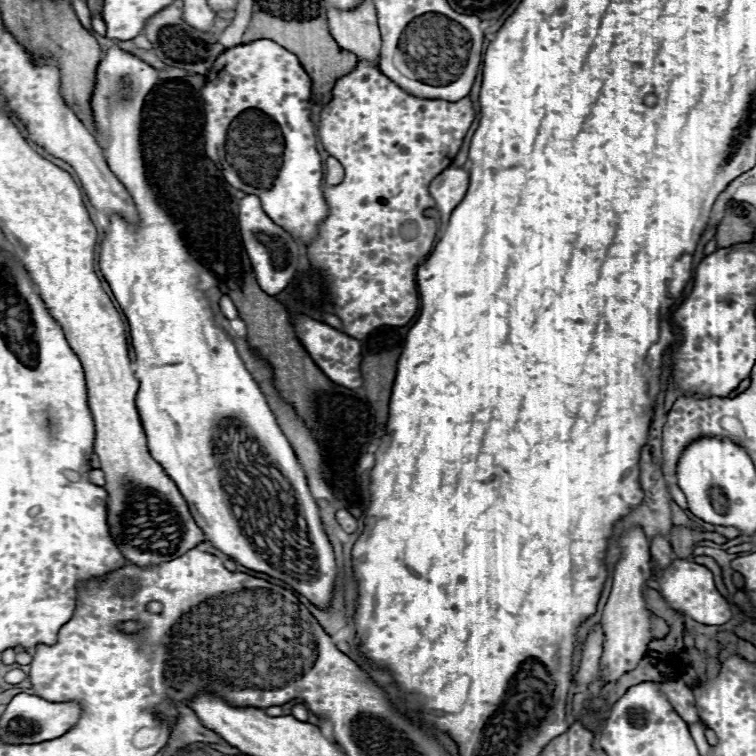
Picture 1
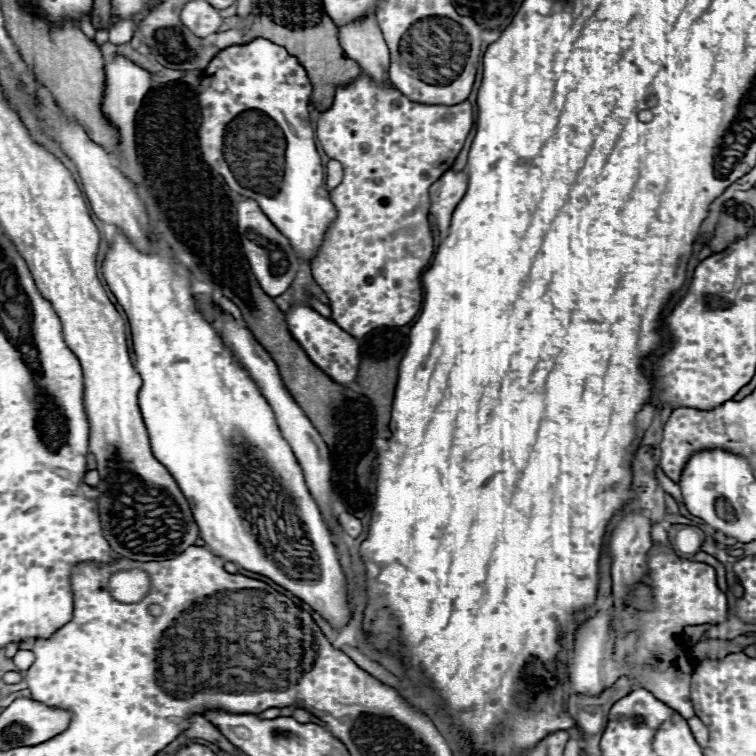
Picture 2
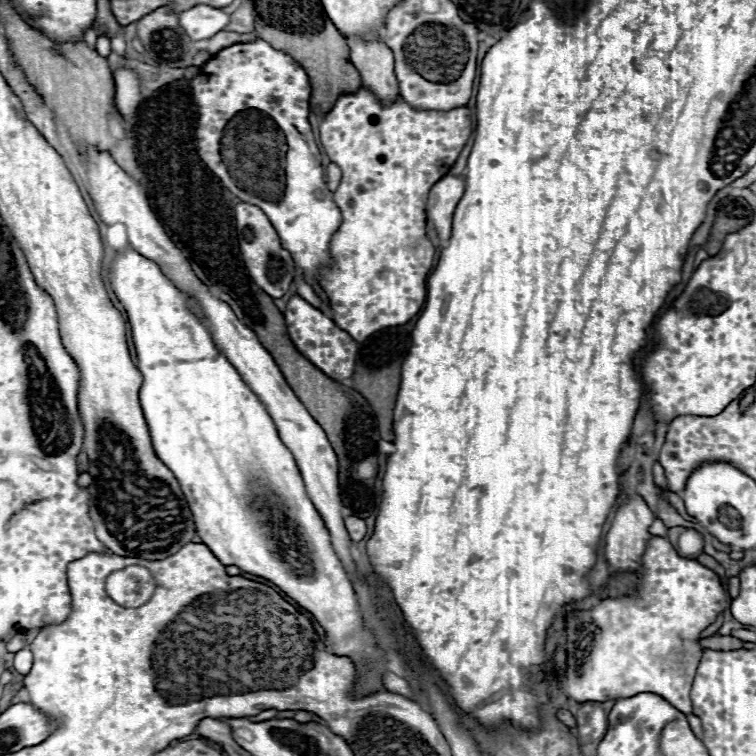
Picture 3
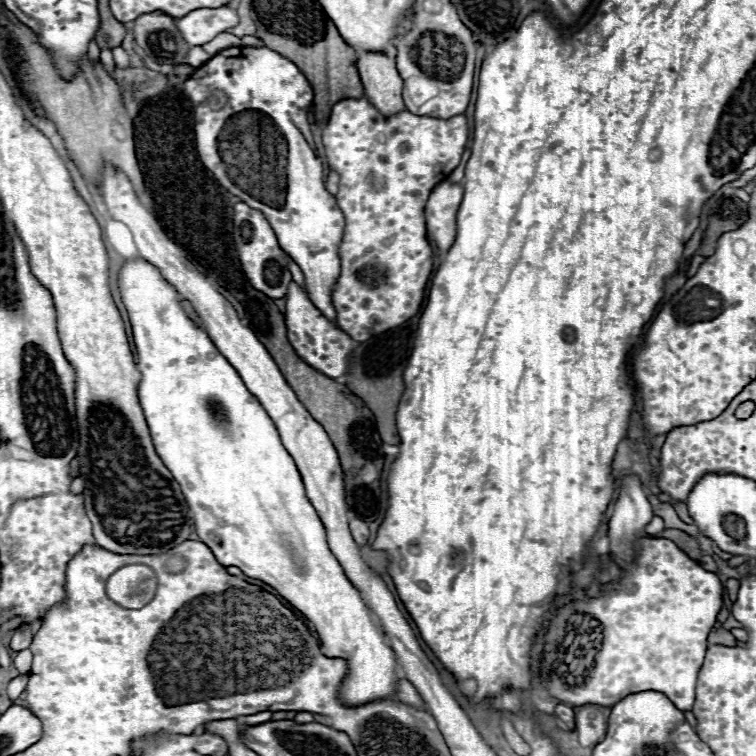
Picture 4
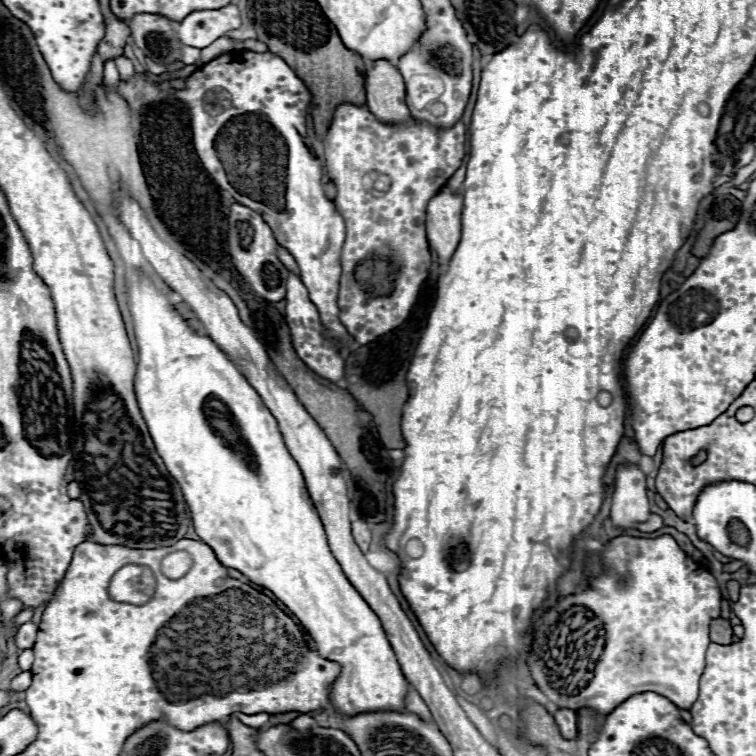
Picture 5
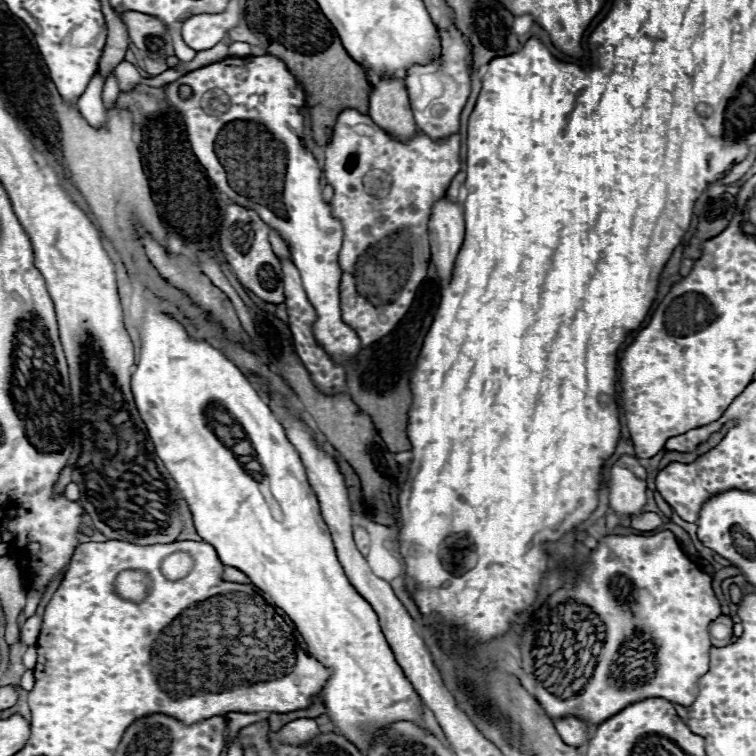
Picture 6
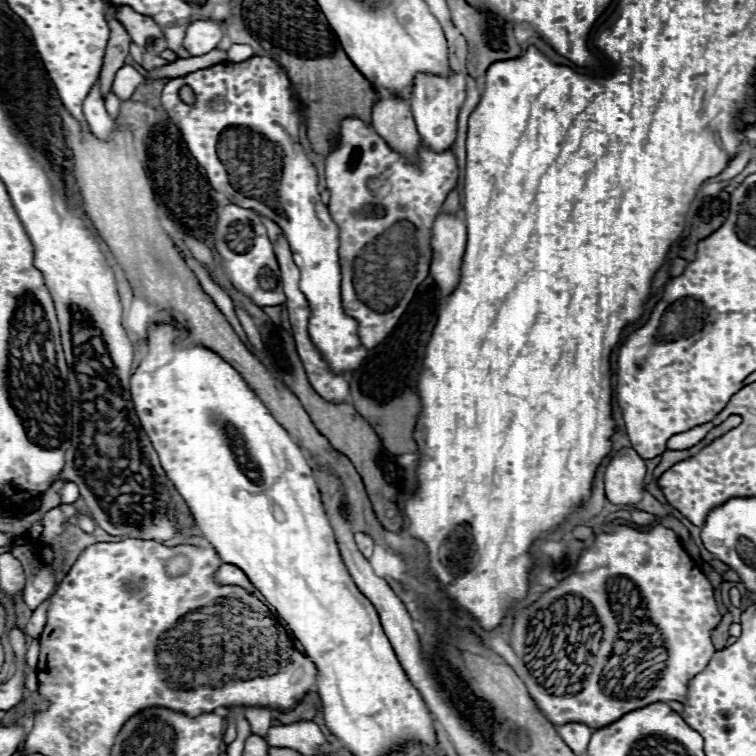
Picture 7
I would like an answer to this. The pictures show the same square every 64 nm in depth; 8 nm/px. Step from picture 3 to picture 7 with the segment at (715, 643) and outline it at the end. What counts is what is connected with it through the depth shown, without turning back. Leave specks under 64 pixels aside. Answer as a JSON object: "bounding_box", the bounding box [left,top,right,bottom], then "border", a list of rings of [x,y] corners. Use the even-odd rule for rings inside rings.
{"bounding_box":[712,614,732,650],"border":[[[724,614],[724,616],[722,616],[722,622],[712,630],[712,642],[714,642],[714,646],[716,646],[718,650],[722,650],[724,644],[726,644],[726,640],[730,638],[730,634],[728,634],[730,624],[732,624],[732,616],[730,616],[730,614]]]}

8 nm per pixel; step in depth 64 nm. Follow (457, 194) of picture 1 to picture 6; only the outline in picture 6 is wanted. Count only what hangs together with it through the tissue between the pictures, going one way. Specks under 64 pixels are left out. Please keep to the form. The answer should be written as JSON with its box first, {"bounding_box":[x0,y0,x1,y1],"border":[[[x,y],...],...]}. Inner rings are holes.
{"bounding_box":[428,198,464,282],"border":[[[440,198],[432,206],[432,216],[428,222],[432,262],[436,264],[442,282],[450,280],[454,260],[464,240],[464,208],[458,202]]]}

